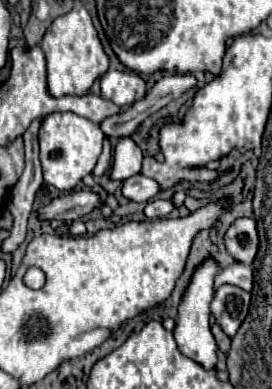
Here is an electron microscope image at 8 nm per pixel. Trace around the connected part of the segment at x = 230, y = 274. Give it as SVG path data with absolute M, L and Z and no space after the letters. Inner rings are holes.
M232 263L230 267L222 269L214 279L214 291L224 284L236 285L244 291L252 291L252 267L244 263Z

